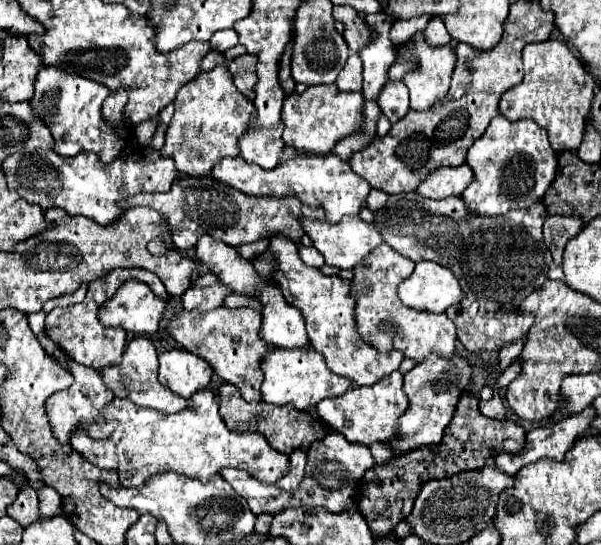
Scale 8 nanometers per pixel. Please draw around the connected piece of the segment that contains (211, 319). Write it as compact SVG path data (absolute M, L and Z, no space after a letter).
M218 307L204 313L182 311L170 321L168 331L186 351L204 357L224 381L232 383L240 391L240 395L246 401L260 403L262 401L260 385L264 381L260 361L264 361L264 357L274 349L274 345L268 345L260 337L260 325L262 325L262 315L250 307L242 309Z

